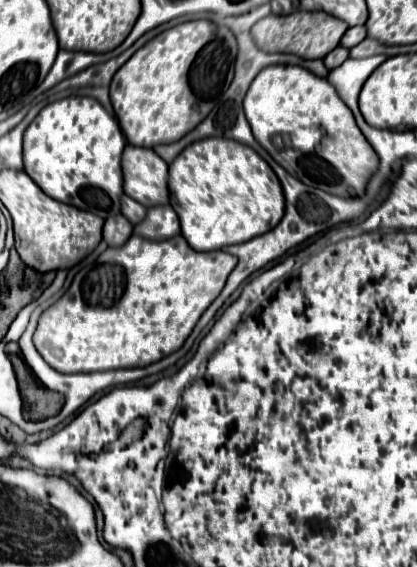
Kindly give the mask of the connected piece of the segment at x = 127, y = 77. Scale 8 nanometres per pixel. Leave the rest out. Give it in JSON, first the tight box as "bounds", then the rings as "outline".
{"bounds":[111,20,215,148],"outline":[[[193,20],[193,22],[177,24],[177,26],[161,32],[153,40],[149,40],[117,70],[117,74],[113,76],[113,82],[111,82],[111,102],[113,102],[115,116],[117,116],[121,130],[129,144],[153,148],[157,144],[177,142],[177,140],[181,140],[181,136],[185,136],[189,130],[193,130],[199,122],[203,122],[203,118],[213,110],[215,102],[199,100],[189,86],[189,68],[191,68],[193,60],[197,58],[199,50],[207,42],[211,42],[213,36],[215,36],[215,26],[209,20]]]}

